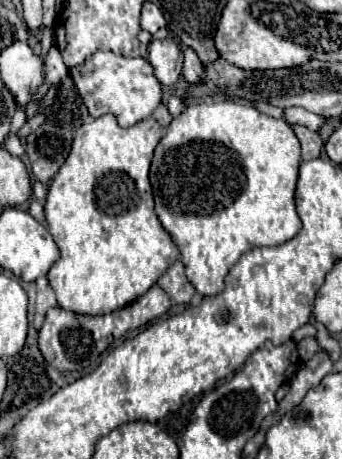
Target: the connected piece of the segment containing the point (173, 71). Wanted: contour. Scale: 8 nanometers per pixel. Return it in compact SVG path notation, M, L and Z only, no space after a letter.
M173 37L153 39L149 43L149 63L153 65L155 77L161 81L161 85L171 87L181 77L183 51L173 41Z

